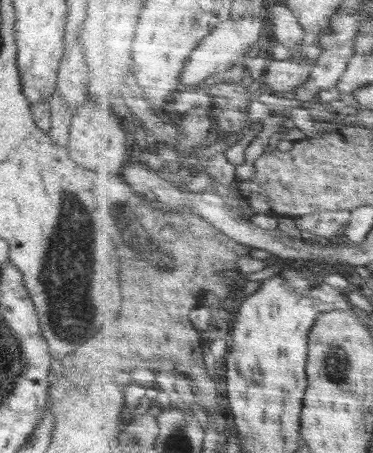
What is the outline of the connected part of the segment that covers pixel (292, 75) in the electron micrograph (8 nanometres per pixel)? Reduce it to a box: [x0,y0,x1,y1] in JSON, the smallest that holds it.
[264,59,317,94]

